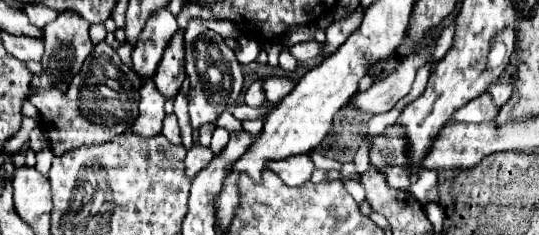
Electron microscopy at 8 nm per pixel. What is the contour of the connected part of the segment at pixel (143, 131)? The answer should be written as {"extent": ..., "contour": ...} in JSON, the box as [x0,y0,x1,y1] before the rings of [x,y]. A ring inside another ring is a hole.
{"extent":[133,79,165,135],"contour":[[[143,79],[139,89],[139,117],[133,123],[133,133],[137,135],[157,135],[165,117],[165,97],[153,87],[153,79]]]}

